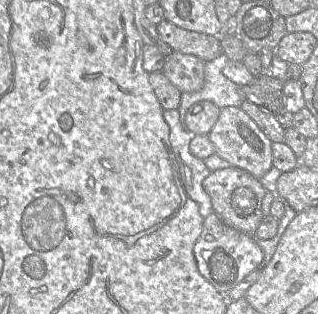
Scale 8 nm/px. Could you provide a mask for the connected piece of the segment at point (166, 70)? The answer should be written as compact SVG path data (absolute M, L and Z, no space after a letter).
M179 51L165 56L162 72L181 93L197 92L203 88L205 61Z

